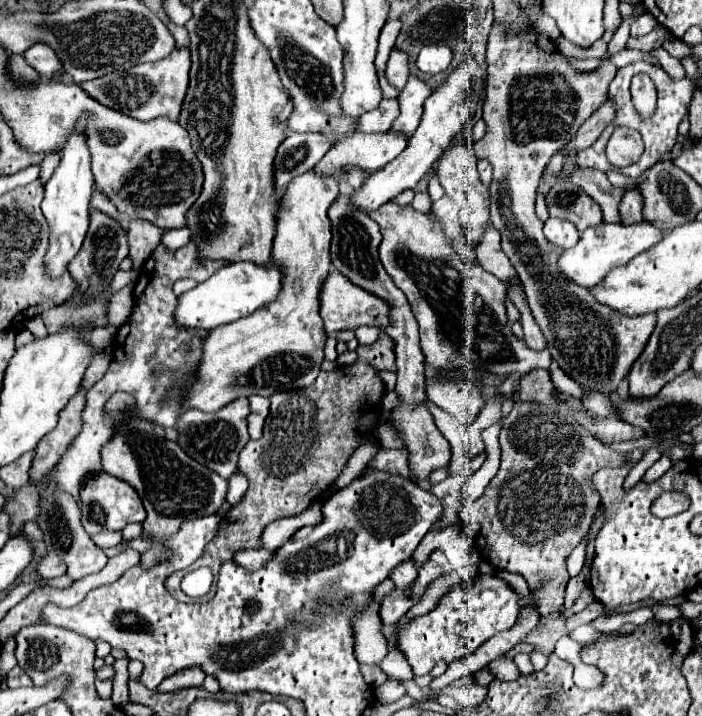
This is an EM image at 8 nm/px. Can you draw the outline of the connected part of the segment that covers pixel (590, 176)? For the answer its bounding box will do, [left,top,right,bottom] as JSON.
[568,169,626,223]

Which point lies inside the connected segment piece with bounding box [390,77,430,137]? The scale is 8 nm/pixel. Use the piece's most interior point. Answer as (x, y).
(410, 100)

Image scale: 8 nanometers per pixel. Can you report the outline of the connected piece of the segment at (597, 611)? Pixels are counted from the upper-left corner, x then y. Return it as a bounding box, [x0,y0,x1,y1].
[566,600,604,632]

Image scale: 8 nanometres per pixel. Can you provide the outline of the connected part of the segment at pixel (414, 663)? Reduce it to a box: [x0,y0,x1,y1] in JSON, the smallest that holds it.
[382,575,518,675]

